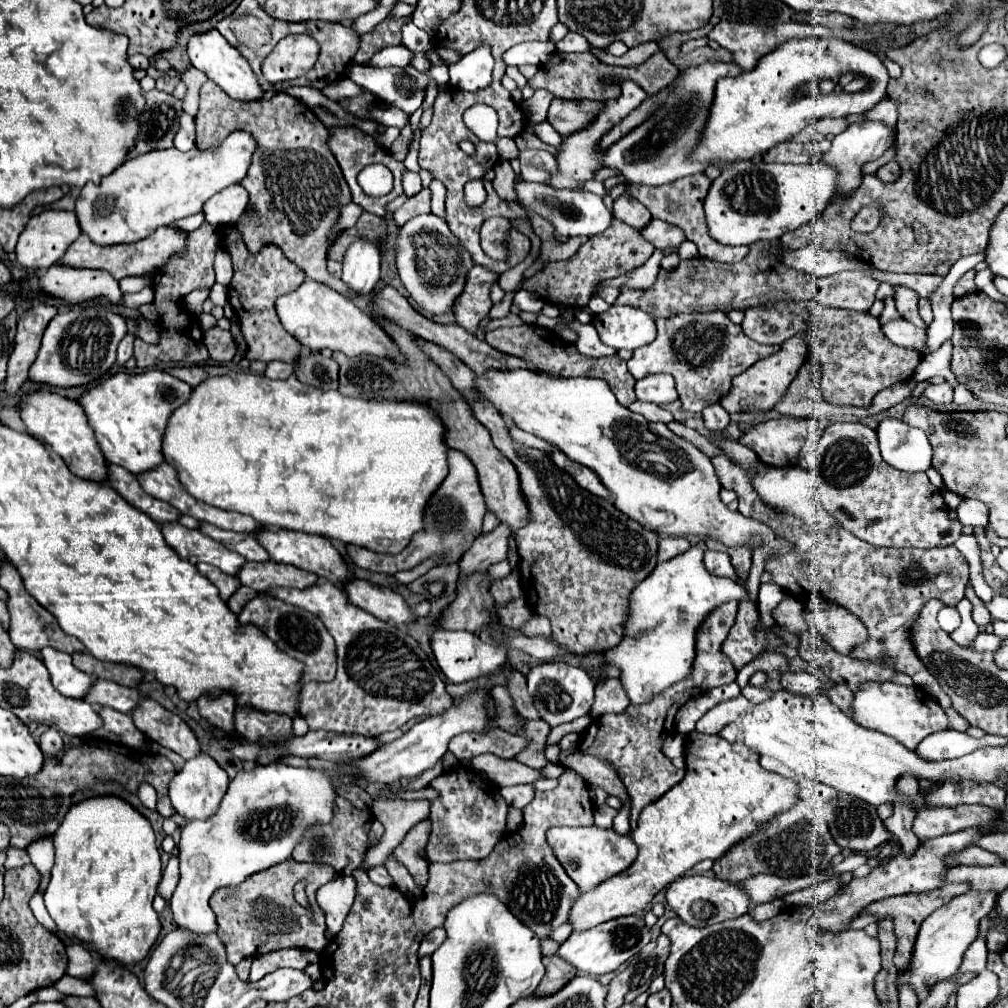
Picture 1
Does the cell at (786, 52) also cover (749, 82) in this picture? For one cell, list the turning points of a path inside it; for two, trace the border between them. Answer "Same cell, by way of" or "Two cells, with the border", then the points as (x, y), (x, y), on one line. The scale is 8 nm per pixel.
Same cell, by way of (766, 72)

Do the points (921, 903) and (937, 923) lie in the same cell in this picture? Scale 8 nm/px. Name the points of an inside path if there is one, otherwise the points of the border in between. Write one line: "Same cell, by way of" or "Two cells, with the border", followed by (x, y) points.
Two cells, with the border (906, 968), (909, 964), (910, 956), (913, 954), (914, 940), (917, 938), (921, 923), (939, 907), (945, 906), (951, 899), (964, 895), (970, 890)

